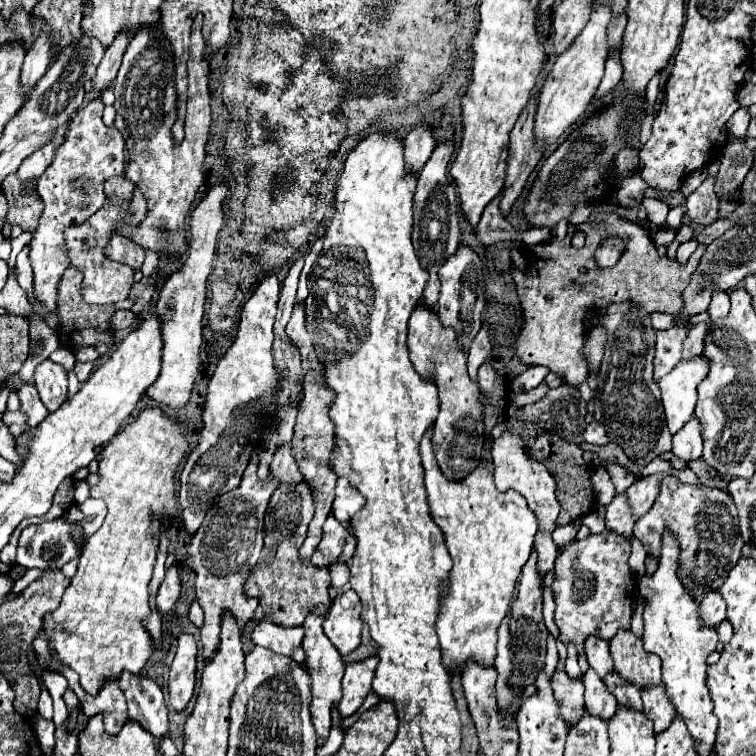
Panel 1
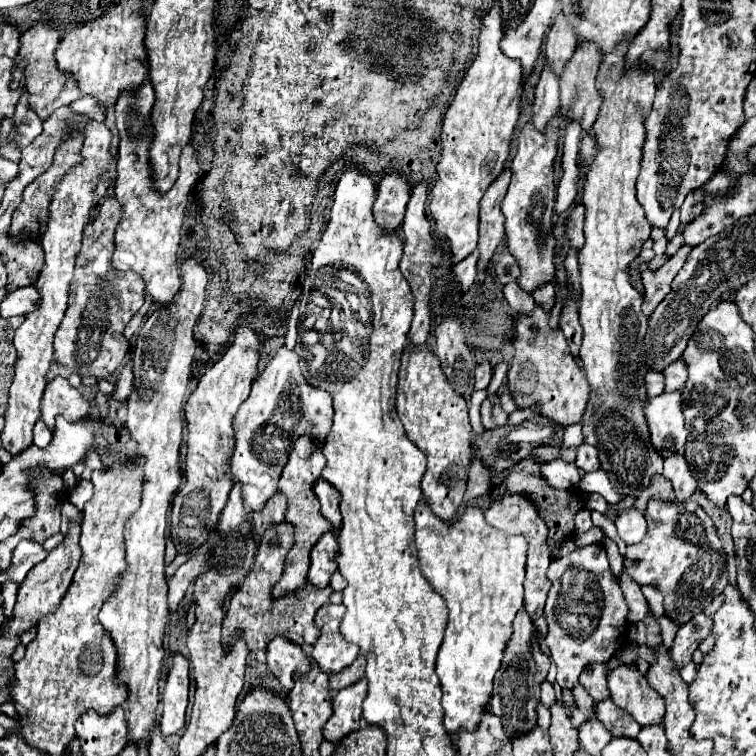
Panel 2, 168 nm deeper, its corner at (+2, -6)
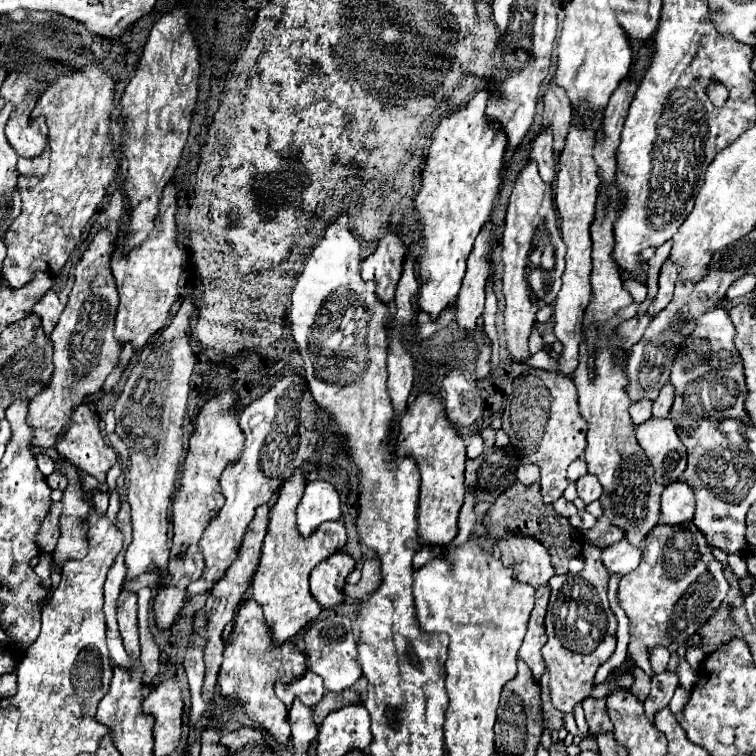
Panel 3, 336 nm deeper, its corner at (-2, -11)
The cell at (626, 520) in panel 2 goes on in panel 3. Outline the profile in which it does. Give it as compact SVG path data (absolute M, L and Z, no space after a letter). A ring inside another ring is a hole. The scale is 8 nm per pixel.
M620 540L618 544L606 546L602 550L602 564L606 566L608 574L618 574L618 576L626 576L632 570L638 568L640 562L640 548L632 548L626 540Z

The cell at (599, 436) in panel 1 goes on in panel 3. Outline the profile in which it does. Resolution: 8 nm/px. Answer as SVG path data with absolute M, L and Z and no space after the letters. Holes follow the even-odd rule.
M582 476L582 478L576 482L576 488L578 488L578 496L580 496L586 504L598 500L600 494L602 494L602 488L600 488L600 482L596 480L596 476Z

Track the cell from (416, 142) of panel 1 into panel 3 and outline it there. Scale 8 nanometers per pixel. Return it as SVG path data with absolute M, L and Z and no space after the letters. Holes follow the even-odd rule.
M388 232L376 246L376 250L360 266L362 280L376 282L376 296L380 302L390 304L394 300L394 290L402 274L404 248L398 234Z

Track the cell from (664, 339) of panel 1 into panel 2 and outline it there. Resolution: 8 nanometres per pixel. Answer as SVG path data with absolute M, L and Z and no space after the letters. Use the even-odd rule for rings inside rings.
M648 371L646 373L646 389L648 389L648 399L660 395L664 391L664 373L662 371Z

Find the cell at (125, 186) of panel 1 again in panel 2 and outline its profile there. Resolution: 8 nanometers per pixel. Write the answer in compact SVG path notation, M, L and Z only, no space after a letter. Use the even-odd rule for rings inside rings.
M108 195L102 201L96 219L84 229L84 243L76 257L76 269L72 279L74 293L70 293L68 297L66 315L54 335L54 363L48 371L48 379L54 379L58 375L70 377L74 373L80 377L96 375L106 379L124 365L128 341L122 333L126 323L144 303L144 279L140 279L140 275L134 275L132 271L124 273L112 267L112 243L120 219L122 205L116 195ZM98 277L108 279L112 287L108 287L108 291L94 287Z

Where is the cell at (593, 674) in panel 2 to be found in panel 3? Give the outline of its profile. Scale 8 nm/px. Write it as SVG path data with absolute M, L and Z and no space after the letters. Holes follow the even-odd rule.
M584 700L584 716L588 722L588 730L592 734L610 734L612 732L612 722L606 712L606 700Z

